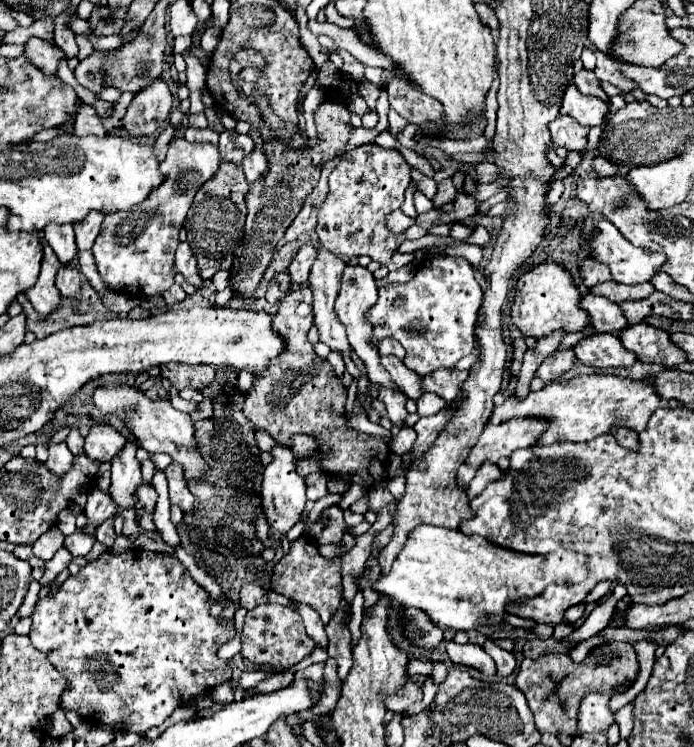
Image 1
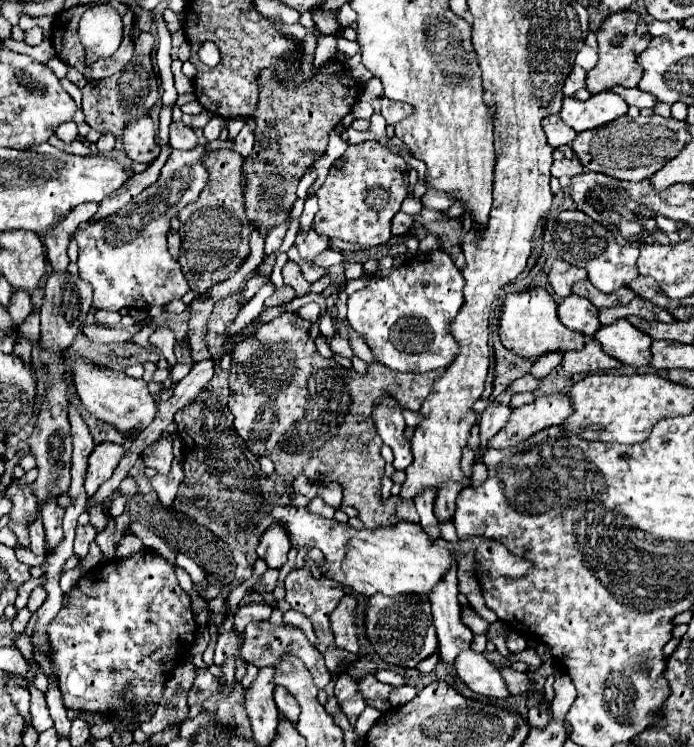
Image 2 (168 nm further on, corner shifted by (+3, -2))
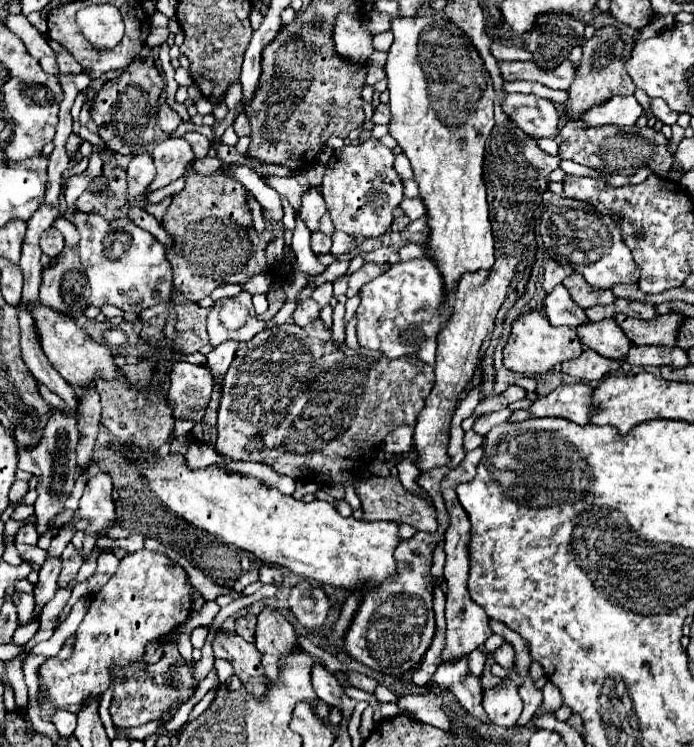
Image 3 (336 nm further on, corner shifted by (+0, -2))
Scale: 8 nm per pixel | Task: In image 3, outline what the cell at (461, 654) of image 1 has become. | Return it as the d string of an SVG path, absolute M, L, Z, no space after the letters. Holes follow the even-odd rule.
M507 680L507 682L483 692L483 708L487 712L487 718L493 724L511 728L511 726L515 726L515 722L523 710L523 700L517 694L517 686L511 680Z

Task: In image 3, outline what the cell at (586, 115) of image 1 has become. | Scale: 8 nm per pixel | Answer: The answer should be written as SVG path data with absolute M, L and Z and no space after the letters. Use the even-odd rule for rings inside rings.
M615 96L615 100L609 100L607 104L599 104L591 108L591 112L583 114L581 120L587 126L633 126L639 116L643 114L643 108L633 96Z

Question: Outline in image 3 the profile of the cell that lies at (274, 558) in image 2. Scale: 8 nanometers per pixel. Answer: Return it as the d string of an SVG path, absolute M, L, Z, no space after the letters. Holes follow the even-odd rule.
M261 564L259 568L259 580L263 584L273 584L273 586L281 586L283 584L283 576L281 576L281 570L279 568L271 568L267 564Z

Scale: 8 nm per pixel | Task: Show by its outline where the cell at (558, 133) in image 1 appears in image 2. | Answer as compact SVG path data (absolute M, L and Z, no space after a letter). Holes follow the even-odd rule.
M546 116L544 118L544 124L542 124L546 136L548 136L548 144L558 148L558 146L564 146L564 144L572 144L574 138L578 136L576 130L568 128L560 116Z

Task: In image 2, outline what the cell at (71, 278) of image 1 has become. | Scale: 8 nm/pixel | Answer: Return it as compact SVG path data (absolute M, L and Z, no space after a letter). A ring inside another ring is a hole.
M80 204L80 206L72 208L72 212L60 224L56 224L56 228L52 228L52 232L46 234L46 256L48 256L48 262L54 272L62 272L62 274L68 272L70 260L68 260L66 248L70 242L70 234L82 222L90 220L90 216L96 214L96 208L98 208L98 204Z

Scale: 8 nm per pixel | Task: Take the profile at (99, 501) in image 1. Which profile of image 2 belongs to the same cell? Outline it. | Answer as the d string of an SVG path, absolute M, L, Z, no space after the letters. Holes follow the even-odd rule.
M92 524L86 526L78 526L76 528L76 540L74 540L74 554L76 556L86 556L88 554L88 546L90 542L96 538L96 528Z

